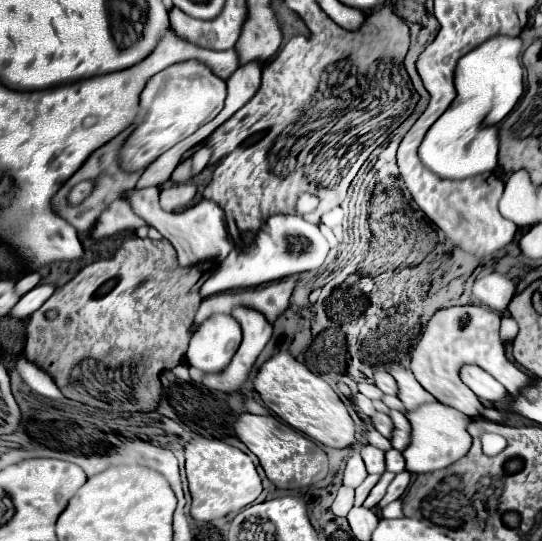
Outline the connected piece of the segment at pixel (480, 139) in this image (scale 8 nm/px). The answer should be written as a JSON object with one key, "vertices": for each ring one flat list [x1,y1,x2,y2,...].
{"vertices":[[493,36,479,44,475,50,467,52,455,68,454,85,456,97,453,104,441,114,441,118,429,128,421,146,419,158,421,162,441,178,461,180,469,176,477,176,483,172,491,172,497,168,497,148,499,148,499,124,511,114,517,102,523,96,523,68,521,68,521,54,523,42,517,36]]}

